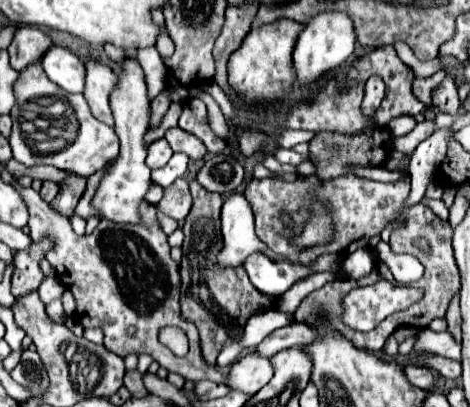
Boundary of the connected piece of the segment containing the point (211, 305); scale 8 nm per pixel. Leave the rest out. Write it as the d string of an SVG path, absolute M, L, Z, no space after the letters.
M198 180L190 182L190 192L192 192L194 204L182 226L184 246L182 246L182 262L180 262L180 274L182 274L180 306L182 306L182 316L194 322L200 330L202 358L206 358L208 364L216 364L212 360L216 360L222 346L230 340L240 338L244 324L254 314L254 310L260 306L272 308L274 298L260 294L250 284L248 274L242 266L238 268L218 266L216 254L220 252L220 246L222 246L220 208L224 200L220 194L208 192L202 186L198 186Z

